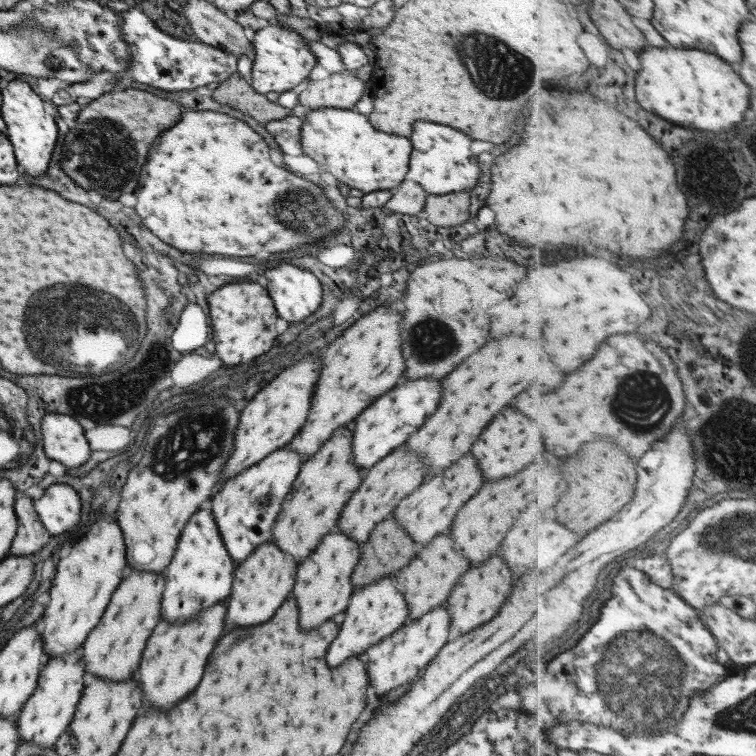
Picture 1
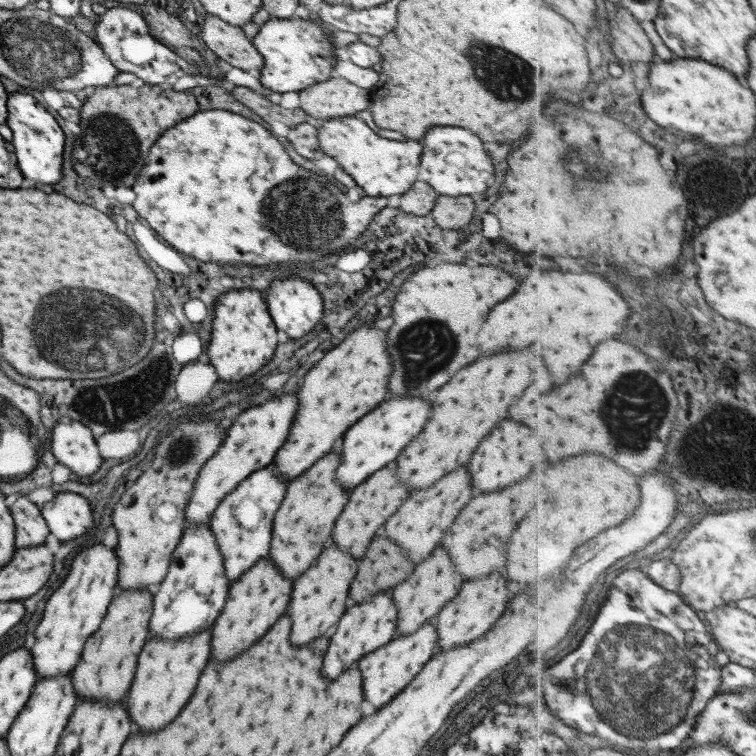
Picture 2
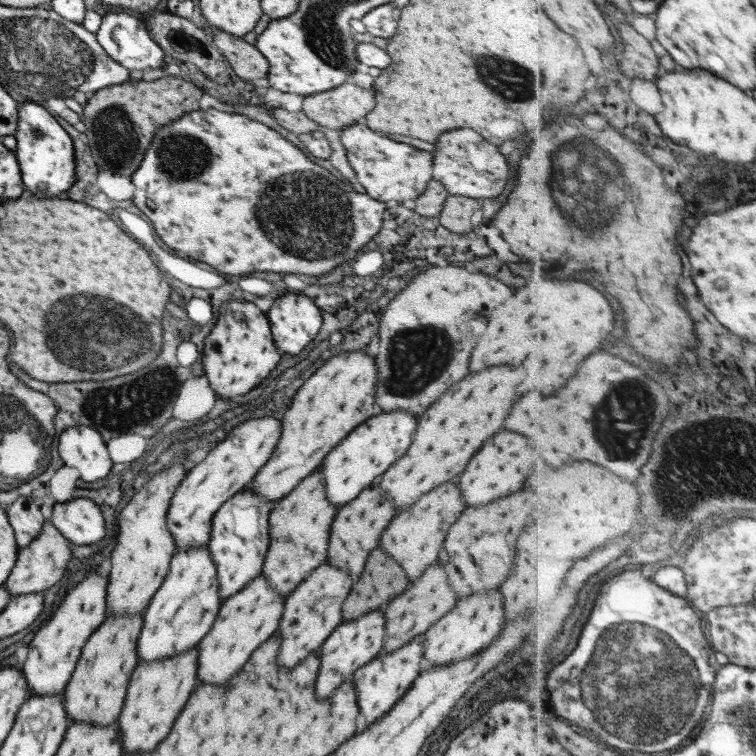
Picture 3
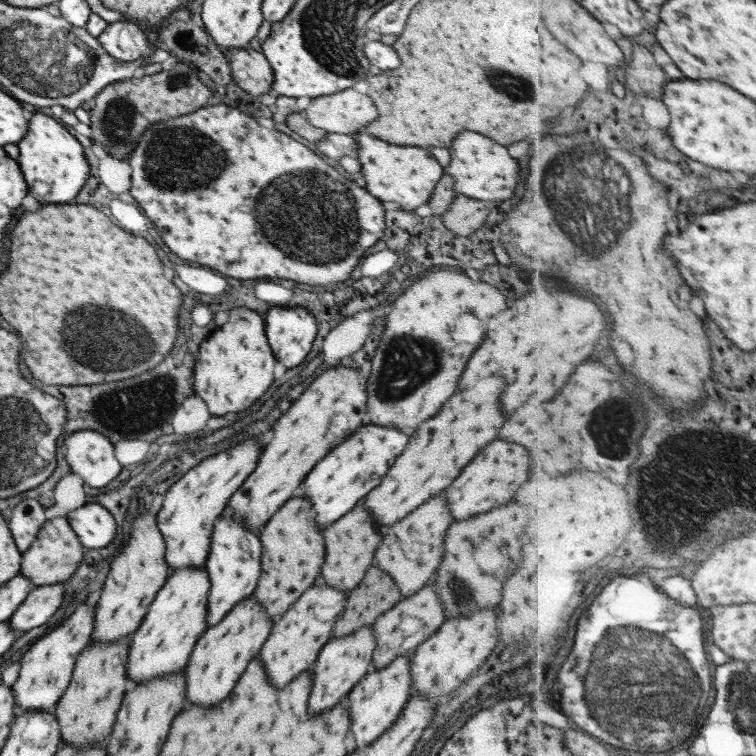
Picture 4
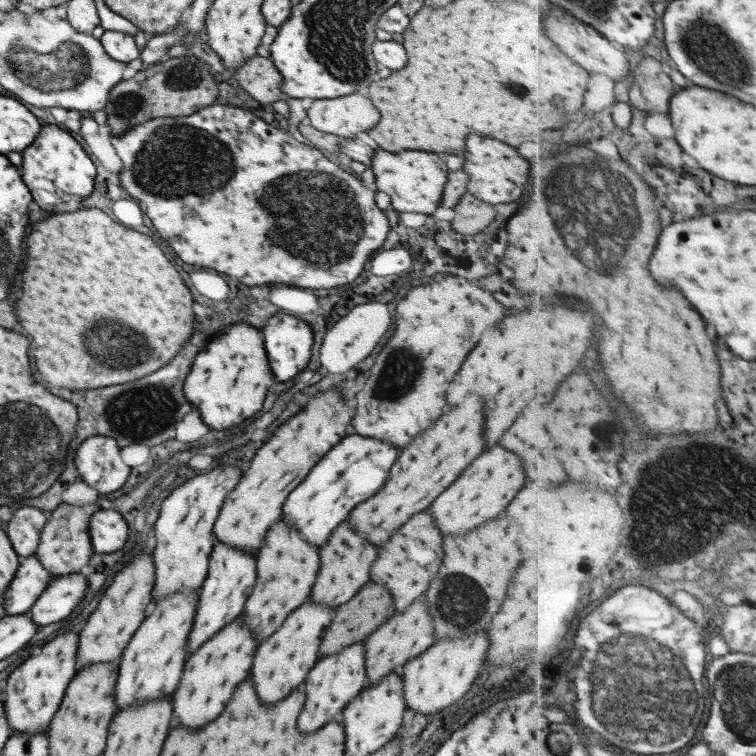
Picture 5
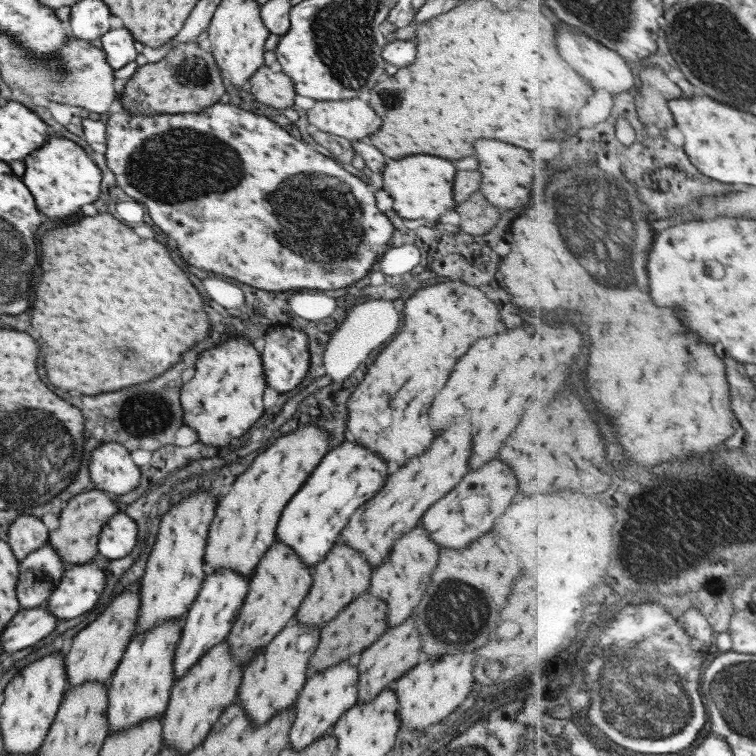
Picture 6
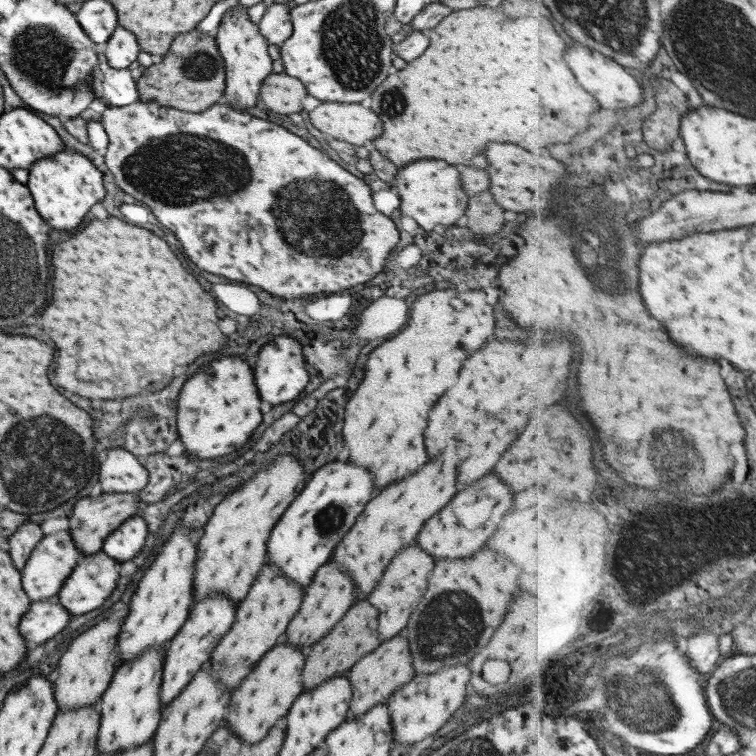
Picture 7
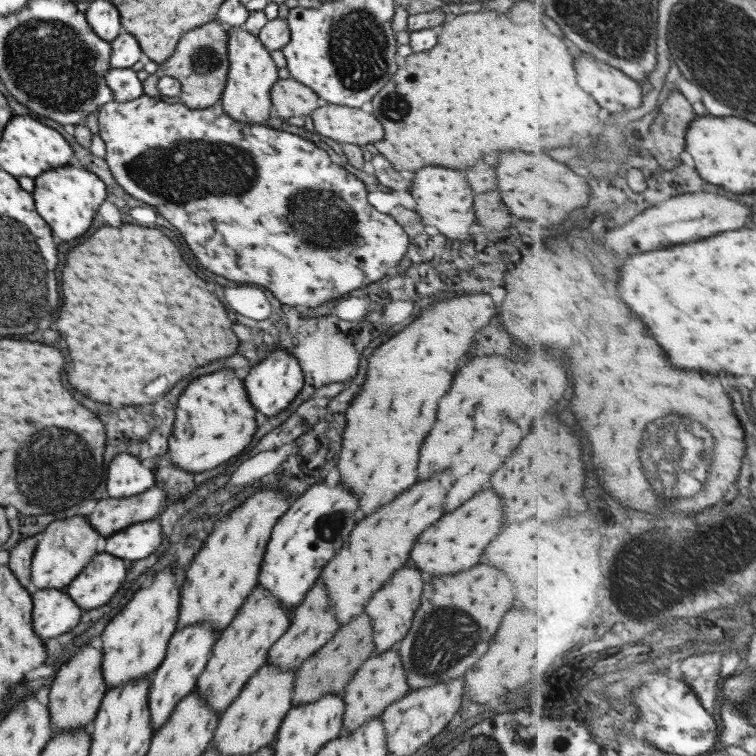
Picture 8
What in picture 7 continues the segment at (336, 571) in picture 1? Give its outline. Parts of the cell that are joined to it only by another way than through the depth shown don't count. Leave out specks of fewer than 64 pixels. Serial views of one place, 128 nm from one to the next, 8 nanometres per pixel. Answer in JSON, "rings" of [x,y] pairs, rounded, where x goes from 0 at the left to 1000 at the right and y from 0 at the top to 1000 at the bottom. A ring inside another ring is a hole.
{"rings":[[[384,851],[368,852],[357,857],[351,868],[340,876],[340,881],[333,889],[320,898],[320,902],[307,915],[302,939],[304,944],[299,947],[302,960],[328,984],[344,981],[365,955],[376,954],[386,930],[401,914],[399,888],[403,869],[409,858],[392,857]]]}

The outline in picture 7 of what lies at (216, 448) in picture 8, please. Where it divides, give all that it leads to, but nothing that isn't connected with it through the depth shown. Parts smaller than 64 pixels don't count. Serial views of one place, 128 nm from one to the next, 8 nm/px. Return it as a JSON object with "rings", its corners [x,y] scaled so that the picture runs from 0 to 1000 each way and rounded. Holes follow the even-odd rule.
{"rings":[[[320,471],[275,479],[275,492],[259,492],[241,513],[234,537],[234,567],[245,598],[261,607],[286,607],[323,590],[348,557],[345,526],[335,487]]]}

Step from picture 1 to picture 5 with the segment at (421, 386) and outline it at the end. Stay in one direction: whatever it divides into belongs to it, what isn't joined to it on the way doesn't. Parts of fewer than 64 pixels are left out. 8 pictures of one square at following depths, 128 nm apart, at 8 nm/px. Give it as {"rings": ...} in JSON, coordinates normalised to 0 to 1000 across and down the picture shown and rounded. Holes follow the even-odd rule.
{"rings":[[[474,574],[455,578],[418,616],[411,618],[401,638],[380,656],[374,669],[376,688],[405,713],[405,720],[413,720],[423,728],[437,706],[462,685],[464,675],[505,646],[524,603],[526,595],[521,593],[521,587]]]}

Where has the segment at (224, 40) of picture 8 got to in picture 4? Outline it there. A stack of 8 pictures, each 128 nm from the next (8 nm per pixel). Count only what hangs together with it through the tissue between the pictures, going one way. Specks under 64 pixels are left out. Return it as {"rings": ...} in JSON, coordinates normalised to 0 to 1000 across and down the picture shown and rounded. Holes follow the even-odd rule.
{"rings":[[[237,79],[228,93],[201,99],[183,97],[169,106],[136,116],[118,147],[120,185],[134,190],[146,206],[169,213],[179,189],[201,163],[247,152],[274,140],[280,120],[263,104],[261,95],[259,89]]]}

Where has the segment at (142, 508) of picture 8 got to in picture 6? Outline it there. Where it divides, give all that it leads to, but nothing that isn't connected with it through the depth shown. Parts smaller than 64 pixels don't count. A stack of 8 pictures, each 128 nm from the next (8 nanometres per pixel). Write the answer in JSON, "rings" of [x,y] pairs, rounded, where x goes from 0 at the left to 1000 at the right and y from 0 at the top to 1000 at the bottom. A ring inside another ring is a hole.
{"rings":[[[130,647],[107,651],[85,667],[78,679],[79,696],[65,705],[62,717],[75,728],[87,749],[114,746],[130,733],[130,713],[143,688],[148,688],[151,680],[161,676],[161,667],[149,661],[144,652]]]}

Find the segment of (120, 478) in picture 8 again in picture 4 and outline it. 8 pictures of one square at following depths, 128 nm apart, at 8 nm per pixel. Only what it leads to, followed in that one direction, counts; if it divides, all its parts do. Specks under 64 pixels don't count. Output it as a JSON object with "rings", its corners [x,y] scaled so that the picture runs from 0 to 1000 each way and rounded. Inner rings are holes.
{"rings":[[[119,569],[82,578],[86,607],[95,626],[104,627],[122,646],[135,646],[159,631],[163,616],[153,608],[148,585]]]}

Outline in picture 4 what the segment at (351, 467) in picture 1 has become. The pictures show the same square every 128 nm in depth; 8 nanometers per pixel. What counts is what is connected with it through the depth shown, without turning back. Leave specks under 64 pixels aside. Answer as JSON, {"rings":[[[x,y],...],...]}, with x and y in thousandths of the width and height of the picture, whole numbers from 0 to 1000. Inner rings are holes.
{"rings":[[[392,652],[382,659],[343,704],[347,717],[345,762],[335,790],[365,821],[384,804],[405,779],[423,766],[430,742],[427,704],[421,698],[411,675],[411,664]]]}

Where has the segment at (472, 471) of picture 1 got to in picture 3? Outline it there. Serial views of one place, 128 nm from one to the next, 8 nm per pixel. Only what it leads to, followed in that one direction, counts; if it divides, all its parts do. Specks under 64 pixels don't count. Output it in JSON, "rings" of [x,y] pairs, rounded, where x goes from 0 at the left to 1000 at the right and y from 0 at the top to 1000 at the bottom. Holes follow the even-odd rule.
{"rings":[[[606,638],[585,639],[566,651],[563,656],[558,656],[550,667],[533,672],[524,680],[503,710],[503,728],[519,735],[521,741],[526,741],[533,754],[538,757],[540,770],[548,770],[553,767],[556,751],[560,757],[566,746],[574,746],[579,741],[579,730],[585,725],[593,698],[608,683],[614,672],[616,667],[611,661]]]}

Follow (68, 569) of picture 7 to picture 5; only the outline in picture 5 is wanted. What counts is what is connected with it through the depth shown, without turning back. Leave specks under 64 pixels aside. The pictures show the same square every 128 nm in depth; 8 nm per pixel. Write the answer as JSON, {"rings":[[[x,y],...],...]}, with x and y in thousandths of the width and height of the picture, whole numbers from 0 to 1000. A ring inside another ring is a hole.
{"rings":[[[46,734],[28,739],[20,761],[7,786],[7,812],[13,815],[36,811],[71,765]]]}

